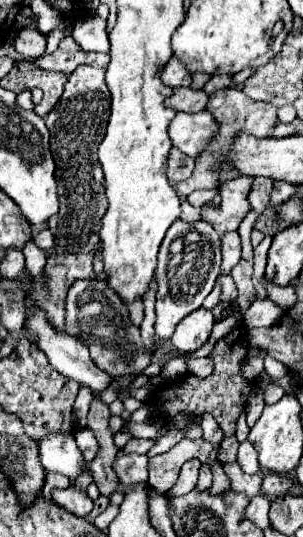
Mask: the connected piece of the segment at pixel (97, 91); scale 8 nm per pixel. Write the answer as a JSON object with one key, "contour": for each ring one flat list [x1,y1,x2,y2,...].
{"contour":[[79,66,69,76,61,100,45,118,51,132,51,152,61,208,57,216,47,220,55,246,47,254,43,282,33,278,33,300,29,300,29,308,45,310,49,324,57,330,65,330,65,292,69,290,69,284,73,284,73,280,97,278,93,272,93,256,99,248,101,216,107,210,105,178,97,160,97,146,105,136,109,108,111,96,105,84,105,70,99,66]]}

